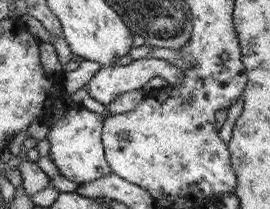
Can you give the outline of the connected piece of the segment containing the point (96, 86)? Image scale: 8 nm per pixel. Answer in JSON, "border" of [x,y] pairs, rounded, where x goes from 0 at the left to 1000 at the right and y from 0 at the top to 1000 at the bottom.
{"border":[[[533,273],[470,311],[370,316],[326,392],[326,440],[374,498],[411,498],[459,440],[533,431],[537,402],[570,364],[630,402],[674,383],[678,340],[607,282]]]}

